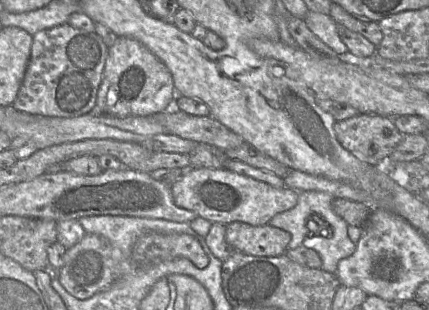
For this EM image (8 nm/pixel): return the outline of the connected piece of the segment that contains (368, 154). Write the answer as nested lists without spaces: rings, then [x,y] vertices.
[[[360,113],[333,125],[339,143],[361,161],[371,166],[383,166],[389,162],[391,153],[401,142],[404,135],[397,129],[393,119],[378,114]]]

